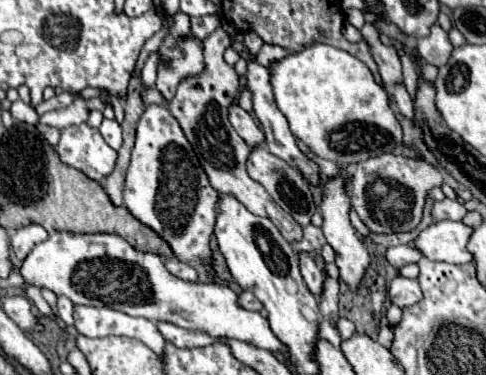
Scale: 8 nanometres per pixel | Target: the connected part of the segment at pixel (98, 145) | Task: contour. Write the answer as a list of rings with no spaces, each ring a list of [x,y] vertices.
[[[87,122],[61,128],[57,154],[63,164],[81,170],[97,182],[103,182],[113,172],[117,160],[117,152]]]

